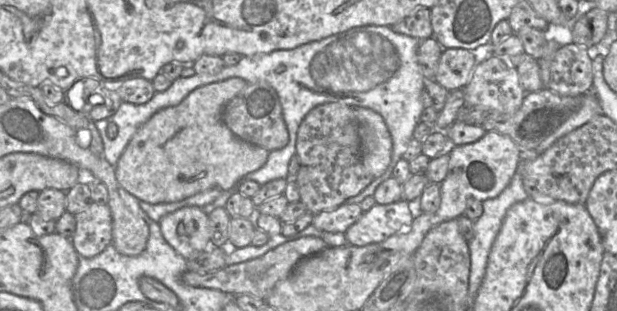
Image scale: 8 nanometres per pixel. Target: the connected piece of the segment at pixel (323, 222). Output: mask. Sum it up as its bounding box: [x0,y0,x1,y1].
[312,203,361,233]

